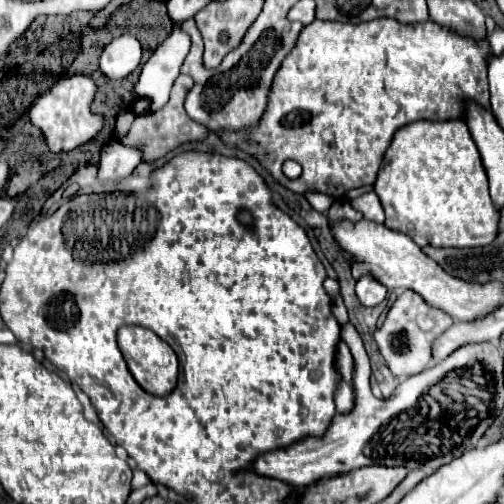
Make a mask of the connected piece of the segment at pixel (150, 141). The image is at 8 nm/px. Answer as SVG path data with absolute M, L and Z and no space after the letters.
M180 75L174 81L174 87L170 91L170 101L162 109L158 109L154 113L148 113L148 117L136 117L130 131L120 137L120 141L124 145L134 147L134 149L138 149L142 153L144 163L146 161L158 161L158 159L166 157L170 151L174 151L176 147L180 147L182 145L182 129L184 129L184 143L204 141L208 137L208 129L186 115L184 99L188 95L188 89L190 89L190 79L186 79L186 75Z

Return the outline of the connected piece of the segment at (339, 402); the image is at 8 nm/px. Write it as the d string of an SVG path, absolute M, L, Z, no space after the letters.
M342 377L338 379L338 391L334 393L334 401L337 413L346 413L354 405L354 391Z

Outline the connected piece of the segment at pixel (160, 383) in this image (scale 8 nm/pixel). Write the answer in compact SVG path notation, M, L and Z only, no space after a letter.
M122 327L122 331L118 331L118 345L124 353L132 377L138 381L138 385L144 387L144 391L152 395L166 395L176 387L178 377L176 353L158 335L154 335L144 327Z

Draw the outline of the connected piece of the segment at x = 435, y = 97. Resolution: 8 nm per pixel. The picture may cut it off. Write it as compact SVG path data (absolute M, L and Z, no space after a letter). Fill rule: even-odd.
M316 19L300 31L294 51L290 51L276 71L262 119L242 131L220 129L216 135L226 145L256 157L280 185L290 187L298 195L314 191L336 201L346 199L348 191L374 183L382 155L396 129L426 117L432 121L458 119L462 117L462 103L468 99L478 101L486 109L490 107L486 79L488 51L490 45L486 41L474 43L472 39L458 37L434 21L402 25L394 19L374 19L350 25ZM286 159L302 165L298 179L288 181L282 175L282 163Z

